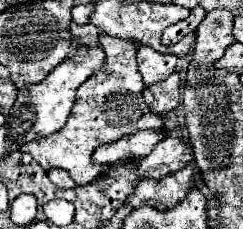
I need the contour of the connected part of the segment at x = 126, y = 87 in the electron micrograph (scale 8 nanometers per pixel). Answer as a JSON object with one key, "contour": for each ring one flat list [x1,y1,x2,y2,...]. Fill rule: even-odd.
{"contour":[[100,31,100,45,106,53,104,65,82,83,76,95,74,109,58,133,36,139,22,147,30,153,42,169,62,167,66,169,76,185,90,183,103,171,102,165,92,164,92,153,98,145,108,145,114,139,120,139,122,133,132,133,134,129,152,129,152,125,162,125,162,117,154,115,142,99,144,83,136,65,136,47,130,41,112,41,104,31]]}

